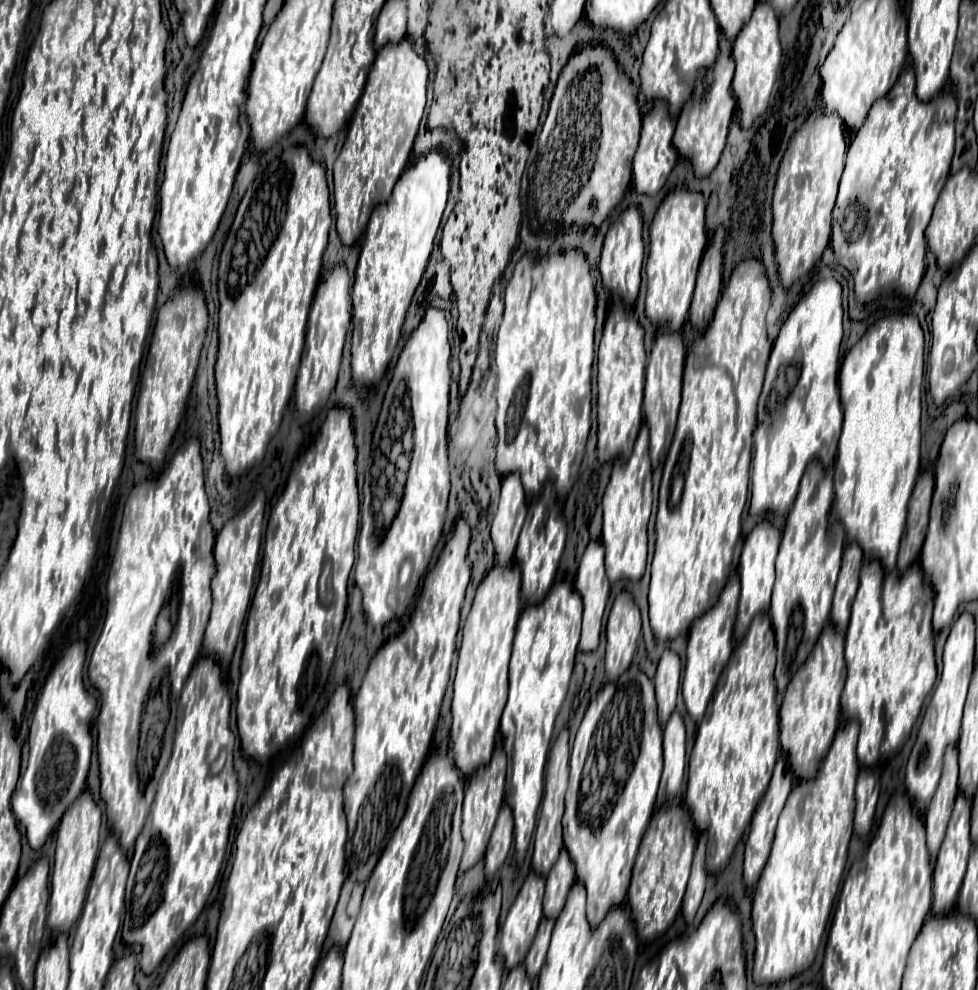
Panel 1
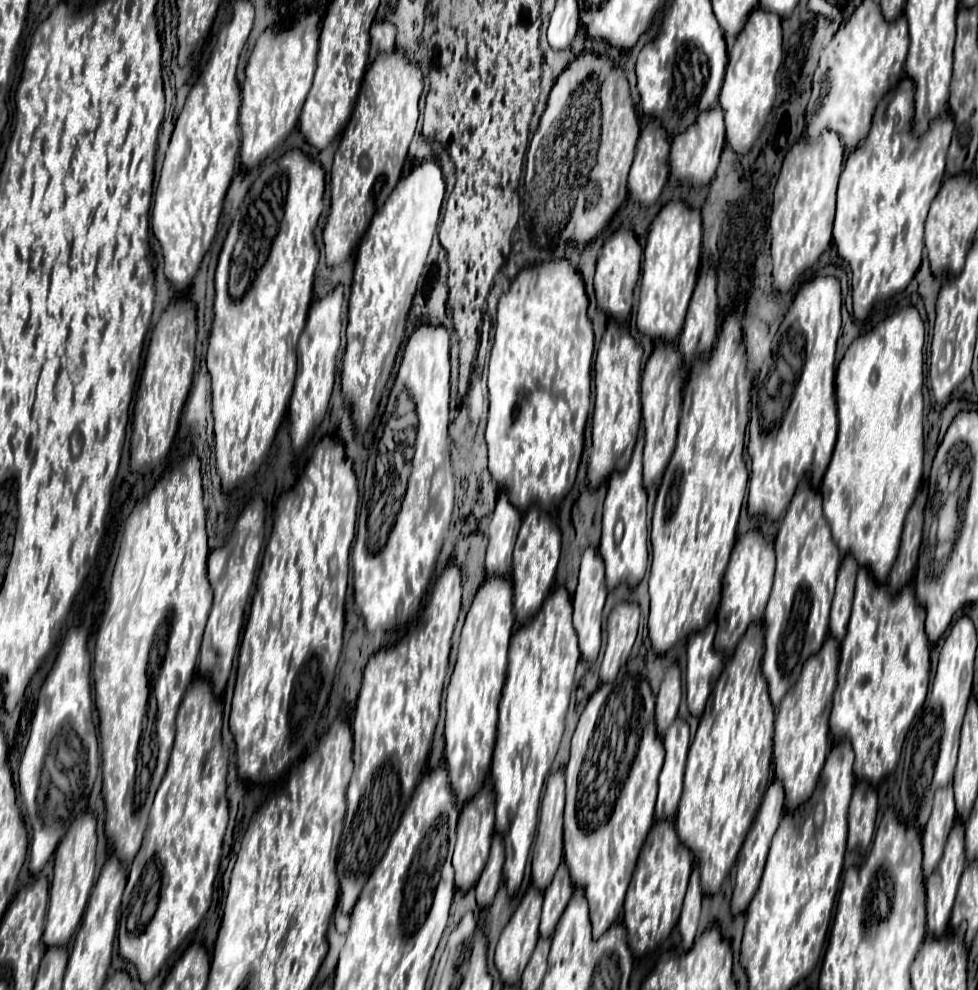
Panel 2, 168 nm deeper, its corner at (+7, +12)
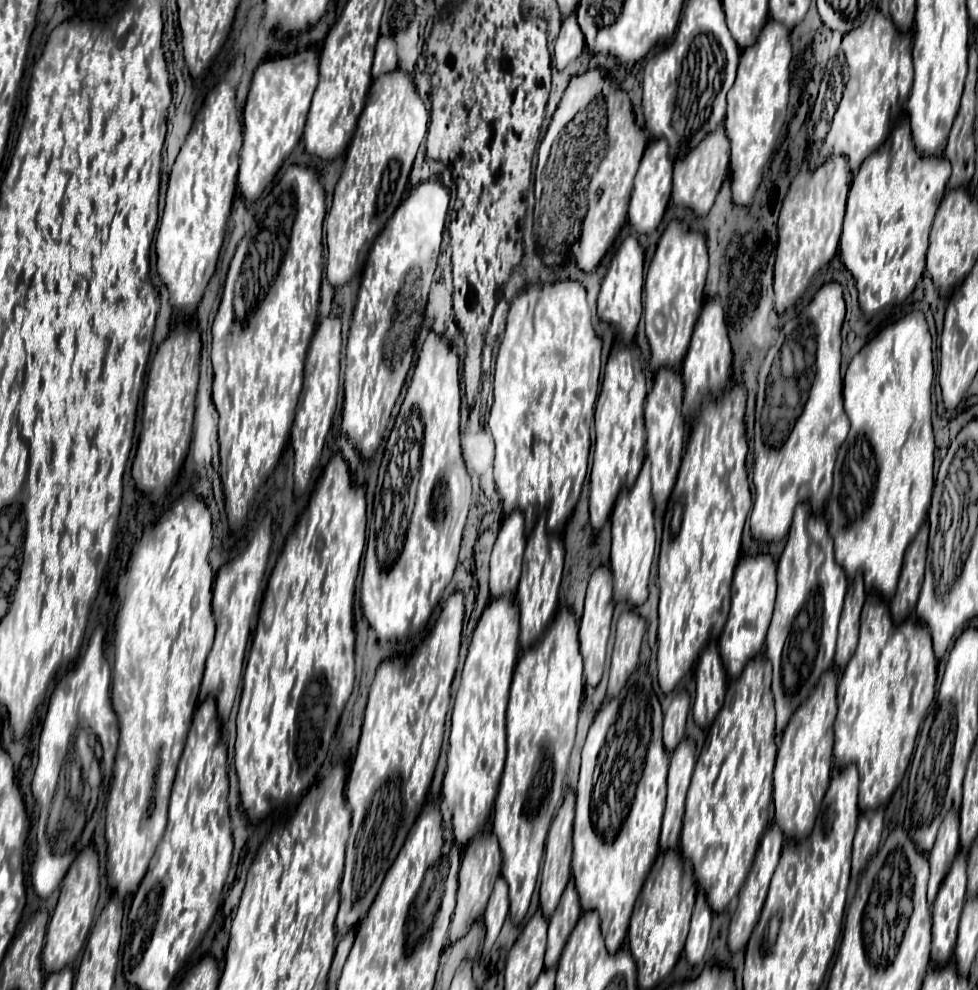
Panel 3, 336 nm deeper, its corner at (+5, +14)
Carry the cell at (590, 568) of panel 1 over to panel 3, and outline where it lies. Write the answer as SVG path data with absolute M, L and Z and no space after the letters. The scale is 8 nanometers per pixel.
M599 567L589 581L587 587L587 599L585 599L585 613L581 619L581 629L579 629L579 645L581 645L581 655L585 661L585 683L589 687L597 687L603 675L603 665L605 665L605 653L607 653L607 641L611 633L611 617L613 617L613 577L609 567Z

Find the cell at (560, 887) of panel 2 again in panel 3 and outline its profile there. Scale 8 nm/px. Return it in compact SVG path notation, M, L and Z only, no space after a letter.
M569 881L557 911L549 919L549 943L547 943L547 953L545 953L545 969L557 967L563 947L565 947L571 931L575 929L579 917L581 917L579 895L577 895L573 881Z

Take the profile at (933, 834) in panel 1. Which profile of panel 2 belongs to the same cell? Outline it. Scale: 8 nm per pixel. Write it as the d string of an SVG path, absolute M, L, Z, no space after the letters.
M953 785L937 789L933 797L933 811L923 831L923 873L925 877L937 867L947 835L955 823L955 801L953 801Z

